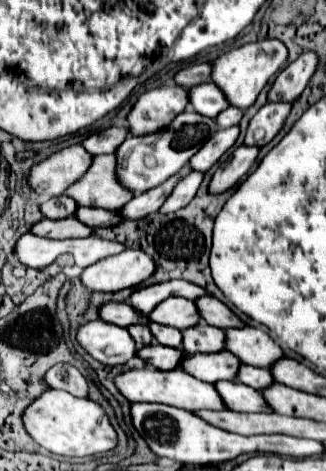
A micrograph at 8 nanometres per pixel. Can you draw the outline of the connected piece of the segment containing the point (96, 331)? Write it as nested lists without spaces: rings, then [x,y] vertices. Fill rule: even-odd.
[[[86,321],[76,331],[76,341],[100,363],[122,365],[136,355],[134,341],[124,327],[106,321]]]

